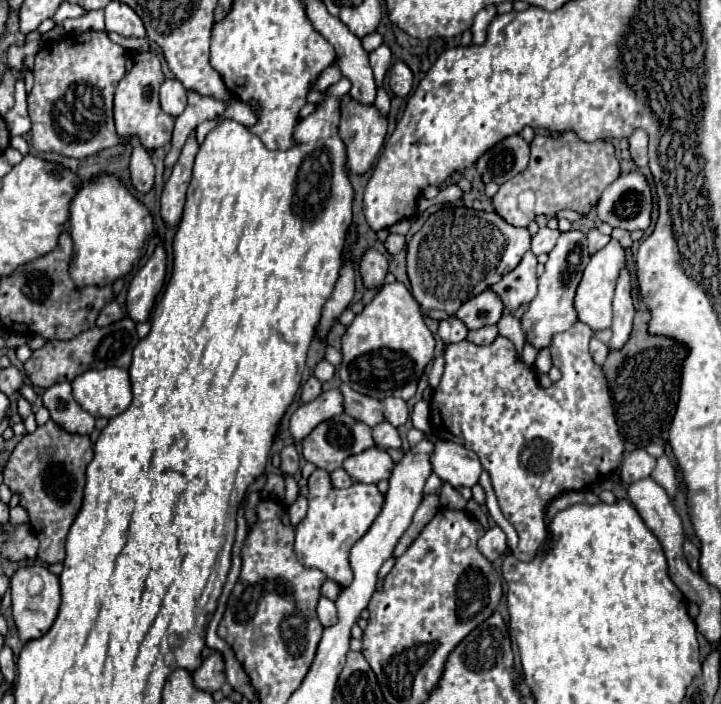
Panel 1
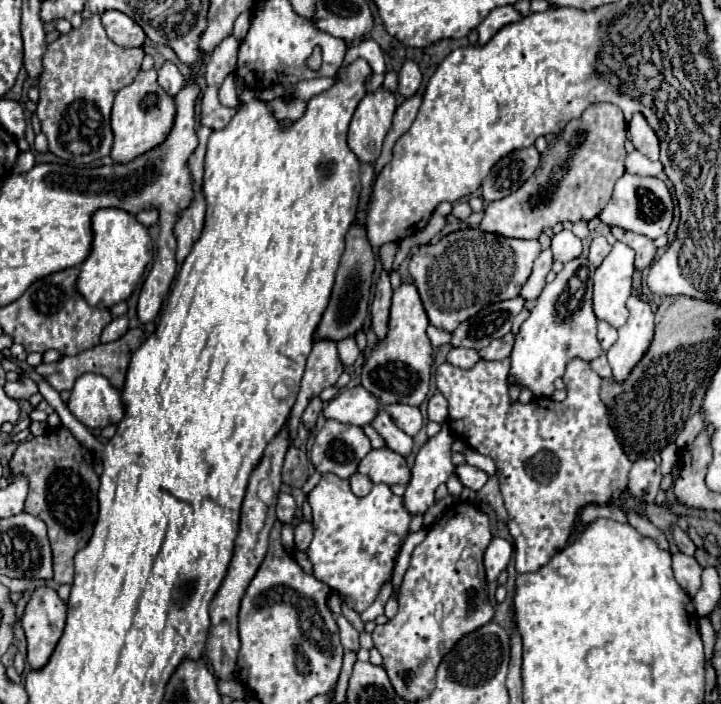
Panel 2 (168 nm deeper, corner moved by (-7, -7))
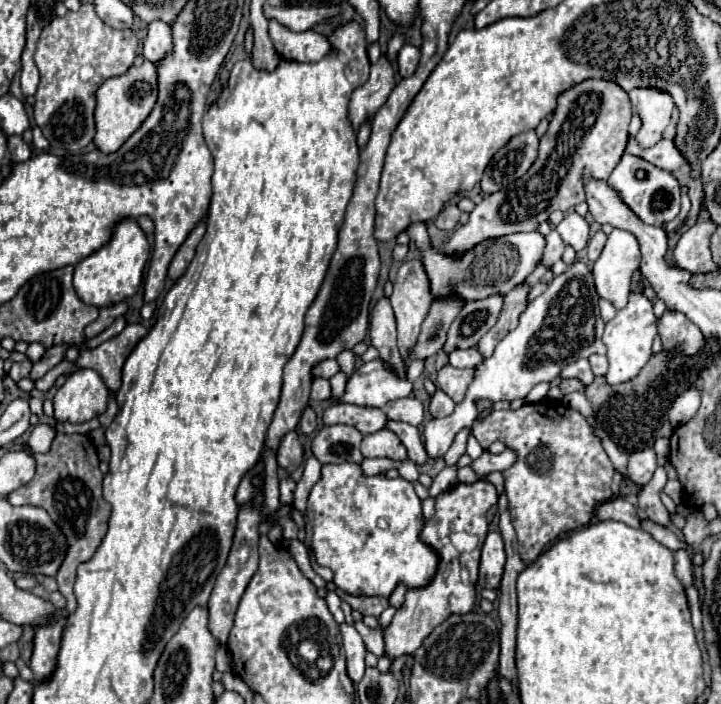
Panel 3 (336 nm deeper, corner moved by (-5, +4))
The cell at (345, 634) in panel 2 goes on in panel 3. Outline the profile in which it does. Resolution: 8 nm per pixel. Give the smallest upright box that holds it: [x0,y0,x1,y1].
[340,623,366,685]

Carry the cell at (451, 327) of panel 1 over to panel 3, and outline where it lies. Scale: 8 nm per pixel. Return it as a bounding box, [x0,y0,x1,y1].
[450,349,484,369]

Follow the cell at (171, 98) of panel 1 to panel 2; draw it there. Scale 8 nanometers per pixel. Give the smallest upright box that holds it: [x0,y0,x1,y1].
[158,62,184,96]

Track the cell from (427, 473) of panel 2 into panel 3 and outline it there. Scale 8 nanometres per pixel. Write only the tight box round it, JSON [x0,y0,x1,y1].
[424,261,606,459]

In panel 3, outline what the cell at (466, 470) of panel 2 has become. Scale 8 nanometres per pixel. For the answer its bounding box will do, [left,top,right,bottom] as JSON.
[470,449,516,477]

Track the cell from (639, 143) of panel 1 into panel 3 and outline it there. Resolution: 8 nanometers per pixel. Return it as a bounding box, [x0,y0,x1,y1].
[628,89,674,147]

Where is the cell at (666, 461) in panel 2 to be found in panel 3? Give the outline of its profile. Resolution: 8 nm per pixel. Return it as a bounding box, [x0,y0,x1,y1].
[638,467,670,527]

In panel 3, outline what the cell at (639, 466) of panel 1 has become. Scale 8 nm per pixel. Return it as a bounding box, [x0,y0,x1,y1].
[628,447,658,485]

